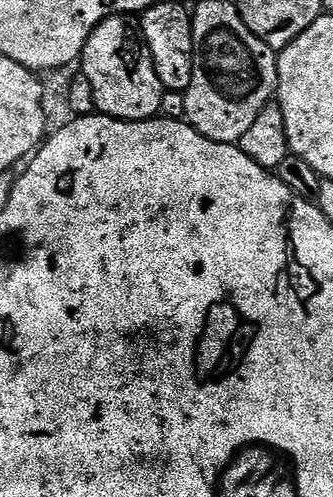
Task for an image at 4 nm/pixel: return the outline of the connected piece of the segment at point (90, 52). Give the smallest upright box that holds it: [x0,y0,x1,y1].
[81,17,164,123]

